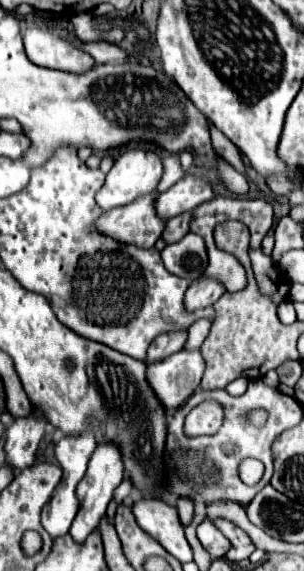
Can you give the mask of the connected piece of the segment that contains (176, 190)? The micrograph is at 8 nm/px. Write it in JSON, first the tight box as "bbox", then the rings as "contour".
{"bbox":[157,174,215,220],"contour":[[[187,174],[185,178],[181,178],[175,186],[171,186],[167,192],[159,194],[157,198],[157,212],[159,216],[163,216],[165,220],[195,210],[199,204],[209,202],[209,198],[215,198],[215,190],[209,184],[209,180]]]}

